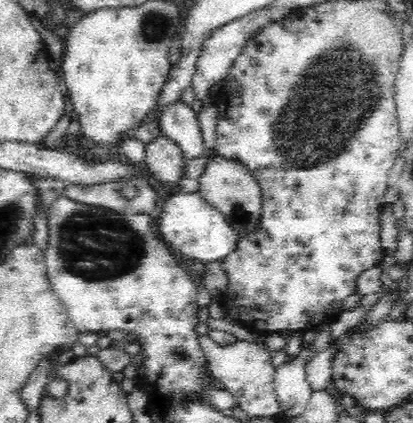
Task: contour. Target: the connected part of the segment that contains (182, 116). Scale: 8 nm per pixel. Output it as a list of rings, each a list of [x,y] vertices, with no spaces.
[[[180,99],[171,103],[160,117],[163,136],[176,141],[186,161],[202,157],[208,151],[204,147],[204,135],[200,128],[198,112],[189,103]]]

